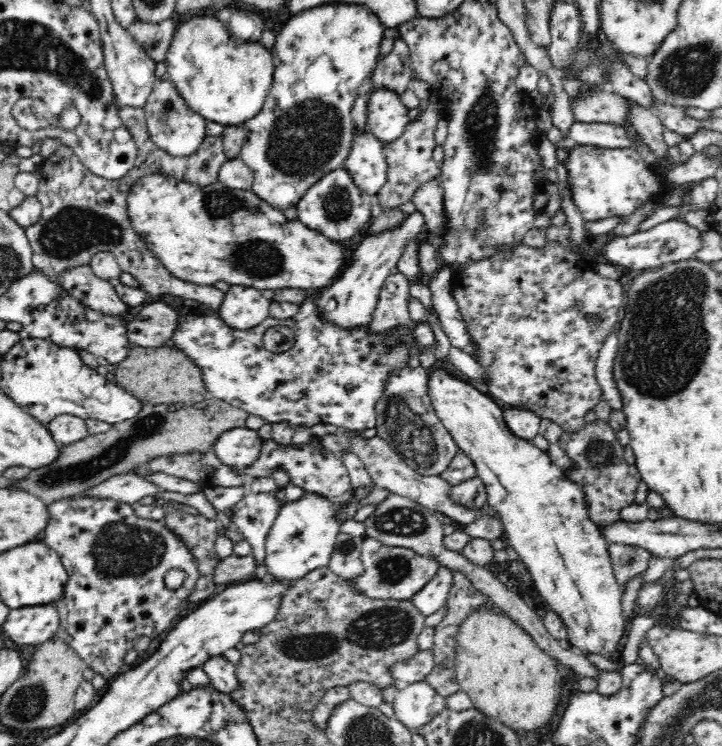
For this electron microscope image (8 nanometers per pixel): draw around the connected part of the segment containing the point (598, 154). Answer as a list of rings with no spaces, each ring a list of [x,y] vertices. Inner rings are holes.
[[[577,145],[567,151],[569,156],[564,164],[568,173],[567,182],[572,200],[584,221],[598,222],[612,216],[624,220],[648,200],[659,201],[662,194],[674,186],[666,180],[667,170],[657,162],[655,167],[648,166],[637,149]]]

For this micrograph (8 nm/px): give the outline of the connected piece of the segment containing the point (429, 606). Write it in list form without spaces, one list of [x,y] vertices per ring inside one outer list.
[[[440,567],[434,579],[428,582],[420,592],[414,594],[410,601],[418,607],[420,613],[430,616],[444,606],[448,592],[452,588],[452,581],[452,571],[447,567]]]

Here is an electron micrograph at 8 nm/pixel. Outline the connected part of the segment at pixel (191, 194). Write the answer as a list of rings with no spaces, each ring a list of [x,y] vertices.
[[[150,174],[150,176],[140,178],[137,184],[134,184],[130,189],[128,198],[126,198],[126,214],[130,215],[134,233],[138,233],[146,241],[146,245],[154,251],[154,255],[160,259],[162,265],[170,270],[170,273],[174,273],[174,276],[186,282],[192,282],[195,285],[214,285],[218,280],[224,280],[224,282],[228,282],[229,284],[252,287],[260,291],[292,287],[294,289],[306,290],[308,293],[320,293],[327,290],[330,284],[334,284],[338,280],[338,276],[340,276],[342,270],[344,270],[344,266],[346,266],[346,262],[348,262],[349,257],[346,256],[346,252],[351,253],[346,246],[342,245],[341,241],[332,241],[326,238],[318,230],[309,229],[298,219],[286,219],[283,210],[274,208],[269,202],[258,197],[254,191],[231,189],[218,180],[208,186],[198,186],[193,183],[176,180],[171,176]]]

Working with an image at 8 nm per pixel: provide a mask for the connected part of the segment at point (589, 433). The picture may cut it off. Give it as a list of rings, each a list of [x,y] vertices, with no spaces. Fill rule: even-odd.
[[[597,418],[587,423],[579,432],[564,432],[558,442],[574,462],[571,469],[564,470],[564,474],[570,481],[582,487],[588,517],[599,526],[608,526],[621,520],[620,510],[636,502],[634,496],[641,480],[641,474],[636,466],[624,460],[624,447],[619,444],[616,435],[610,424]]]

